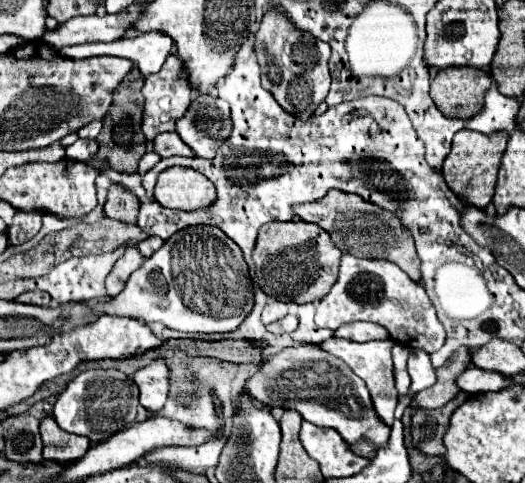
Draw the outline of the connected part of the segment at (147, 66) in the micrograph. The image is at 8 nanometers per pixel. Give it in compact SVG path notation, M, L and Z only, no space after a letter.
M141 33L139 37L123 38L111 43L83 43L69 45L59 51L65 57L81 59L93 55L117 55L133 61L141 73L141 77L149 77L161 69L167 55L171 53L171 39L159 33Z

